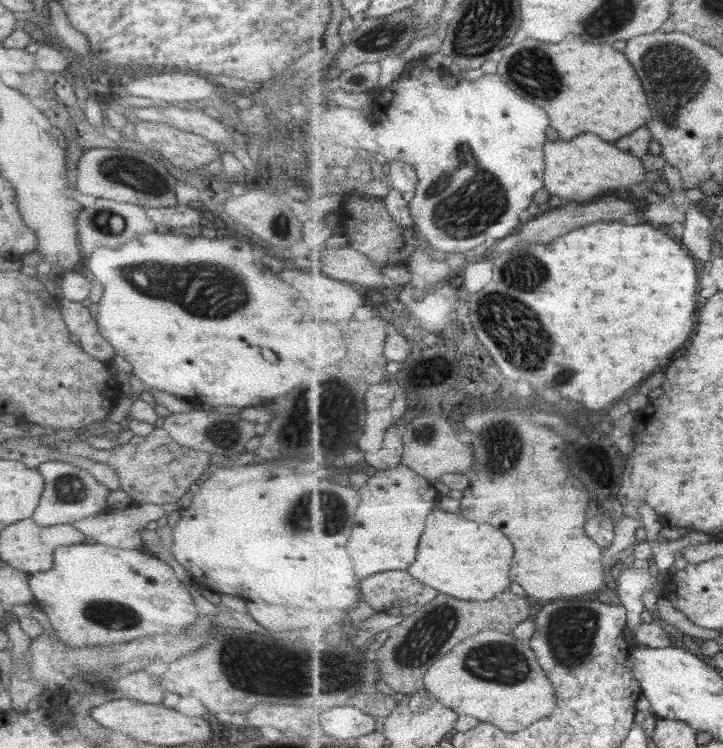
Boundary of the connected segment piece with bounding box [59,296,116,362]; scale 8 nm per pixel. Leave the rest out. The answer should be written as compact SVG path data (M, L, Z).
M62 296L59 301L65 326L77 338L77 344L95 360L112 360L116 352L97 334L96 321L89 315L87 303L73 302Z

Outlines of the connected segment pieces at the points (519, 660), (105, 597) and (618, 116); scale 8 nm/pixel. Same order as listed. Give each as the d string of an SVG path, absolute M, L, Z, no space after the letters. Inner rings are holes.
M493 629L477 633L458 644L427 671L424 681L426 689L447 708L453 709L459 715L474 716L480 723L494 724L497 728L502 728L503 732L527 730L535 722L551 716L551 710L557 708L555 686L539 666L539 659L534 649L528 642L517 640L513 634Z
M73 544L55 548L52 558L52 568L46 572L30 574L27 578L27 585L31 590L33 603L47 616L50 627L54 630L54 638L65 645L78 647L90 647L91 645L116 645L126 643L133 638L144 637L149 634L163 634L163 632L177 632L181 628L187 628L189 624L195 622L197 609L193 603L193 598L184 584L177 580L173 570L167 563L159 561L157 558L147 556L142 550L121 550L121 548L107 548L103 544Z
M529 38L503 50L505 58L499 64L499 74L503 76L503 80L507 80L507 84L511 84L511 88L515 88L515 92L519 92L519 96L527 96L527 100L535 100L535 104L547 108L551 124L559 130L563 140L573 140L583 132L595 132L603 141L615 143L623 136L633 134L653 118L639 74L635 72L629 58L613 46L587 44L583 42L583 38L565 38L561 44L549 44Z

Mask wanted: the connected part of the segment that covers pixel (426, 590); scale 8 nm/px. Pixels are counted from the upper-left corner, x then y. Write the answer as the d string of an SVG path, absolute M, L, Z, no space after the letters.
M387 571L365 578L361 583L362 596L376 612L408 617L421 606L433 602L439 590L421 583L407 571Z

